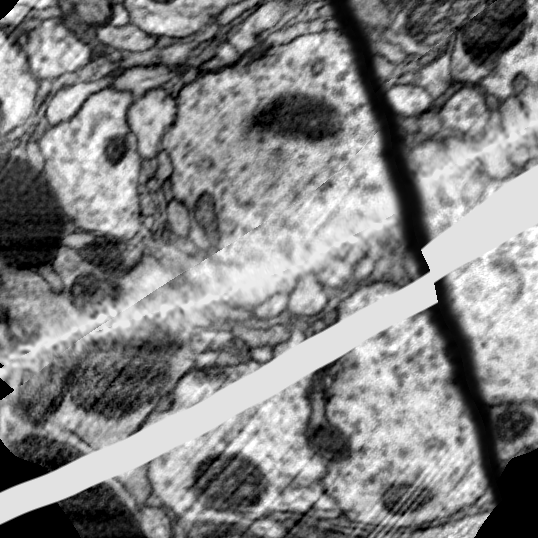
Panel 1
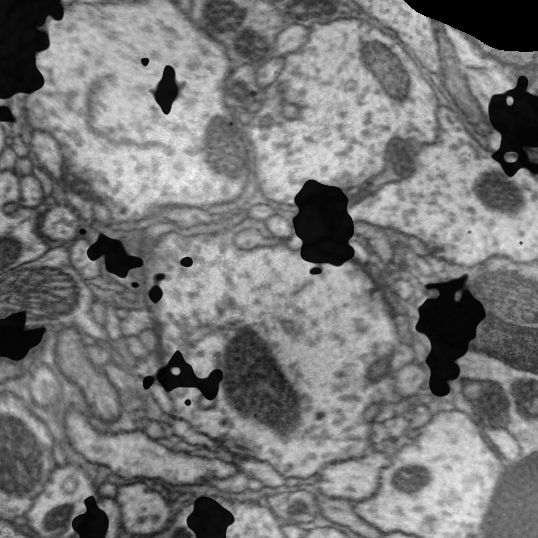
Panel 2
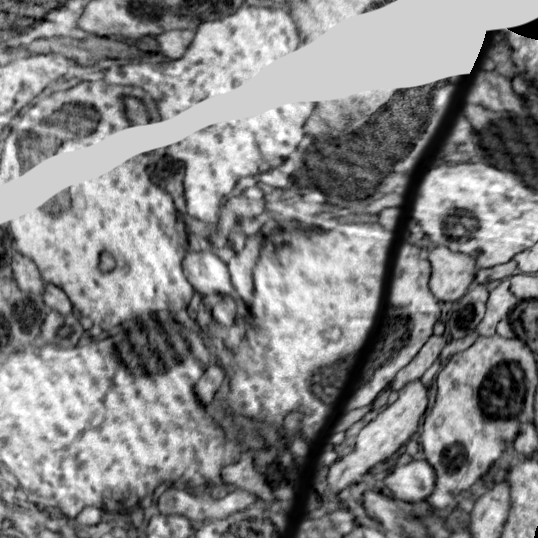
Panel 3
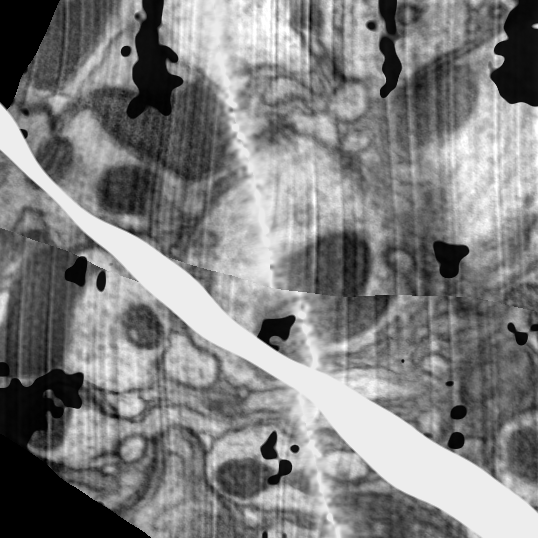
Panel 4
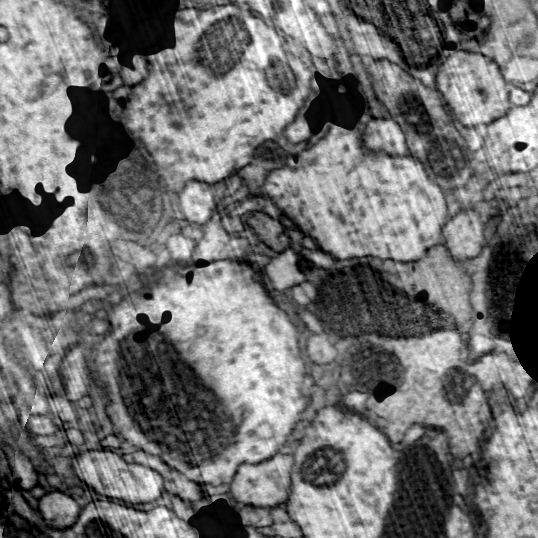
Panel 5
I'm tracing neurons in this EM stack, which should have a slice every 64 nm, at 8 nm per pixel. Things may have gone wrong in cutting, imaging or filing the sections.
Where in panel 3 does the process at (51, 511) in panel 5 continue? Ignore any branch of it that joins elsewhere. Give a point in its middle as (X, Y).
(409, 484)

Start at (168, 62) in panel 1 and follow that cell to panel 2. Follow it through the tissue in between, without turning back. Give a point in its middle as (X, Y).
(298, 507)

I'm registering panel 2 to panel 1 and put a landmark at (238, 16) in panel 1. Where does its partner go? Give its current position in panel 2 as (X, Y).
(221, 493)

